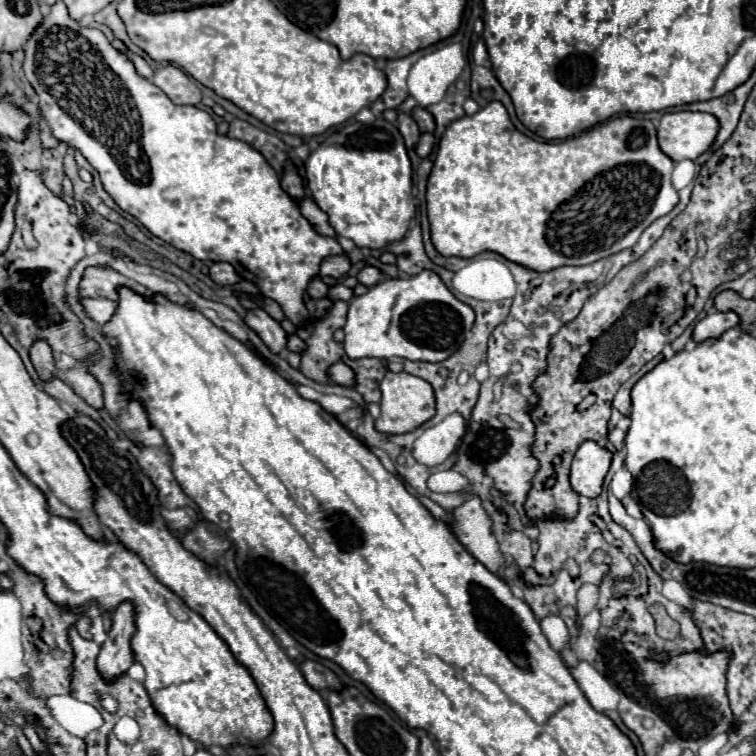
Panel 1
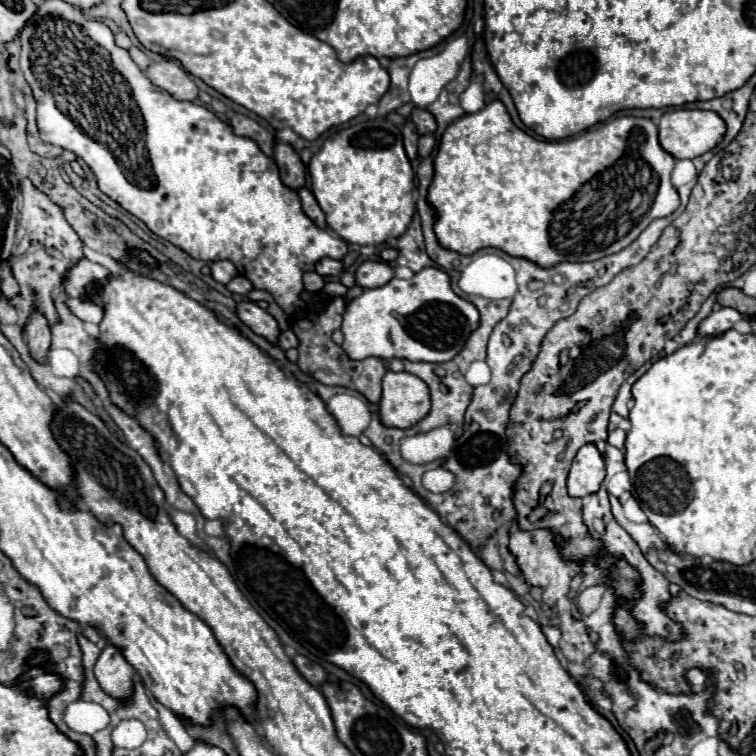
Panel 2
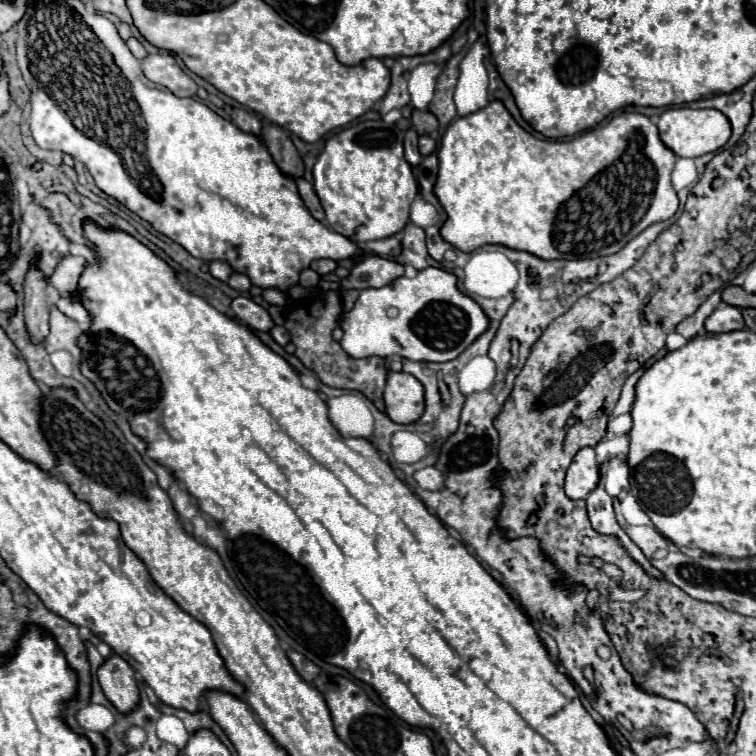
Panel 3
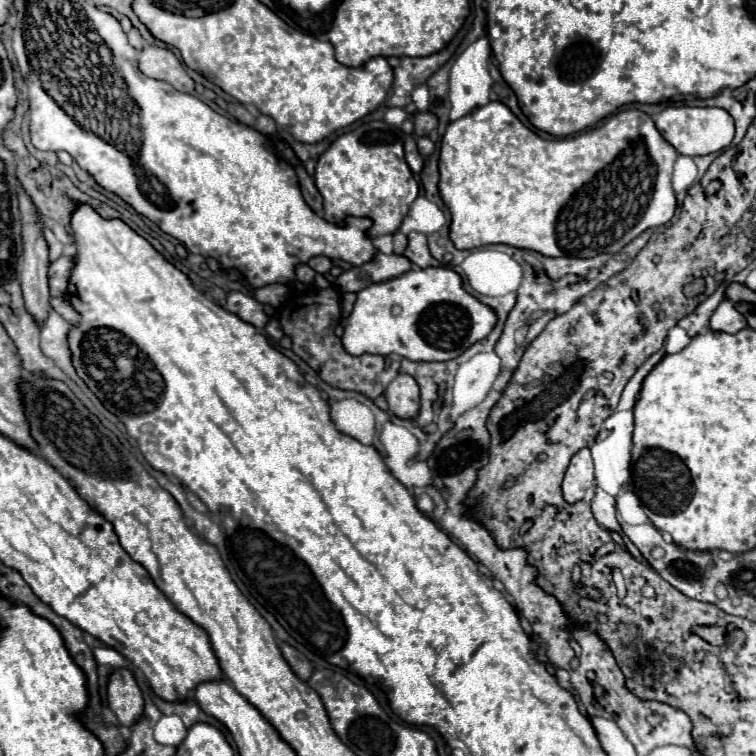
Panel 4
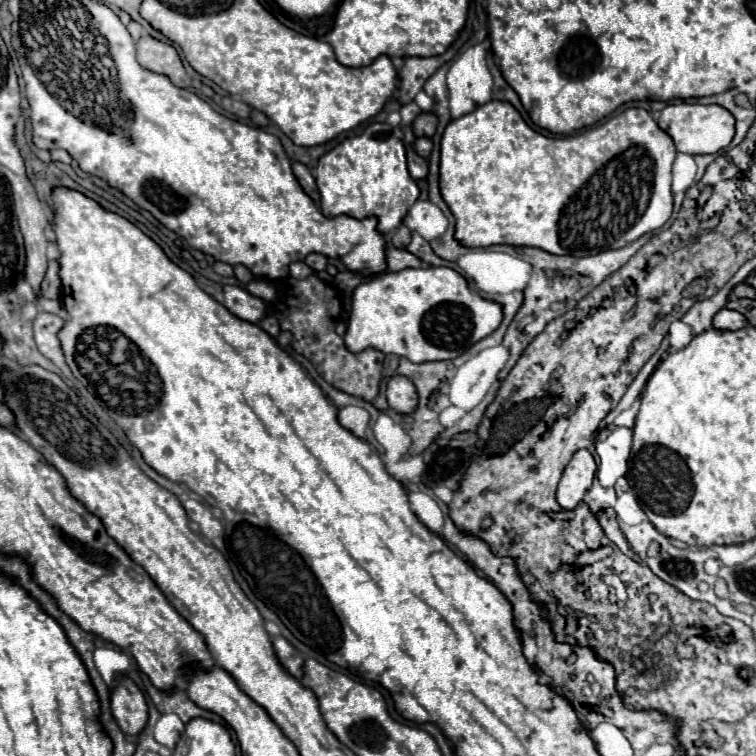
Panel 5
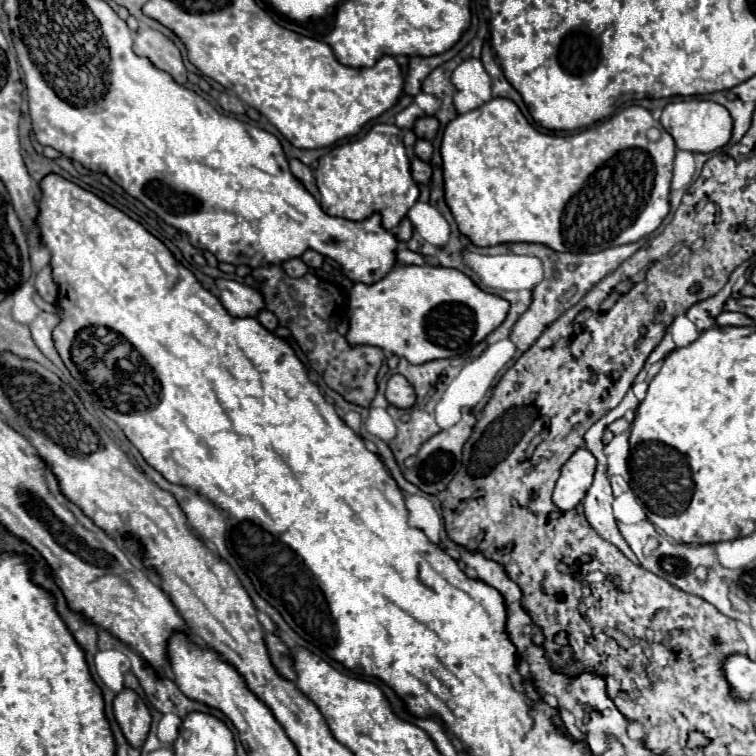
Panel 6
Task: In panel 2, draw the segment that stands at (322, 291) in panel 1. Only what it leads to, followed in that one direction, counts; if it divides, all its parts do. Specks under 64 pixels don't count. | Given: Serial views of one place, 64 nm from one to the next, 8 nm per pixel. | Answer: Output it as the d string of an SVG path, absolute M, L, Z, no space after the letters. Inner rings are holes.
M306 272L302 280L304 280L304 288L306 288L308 292L318 292L318 290L322 290L322 286L324 286L322 276L318 276L316 272Z

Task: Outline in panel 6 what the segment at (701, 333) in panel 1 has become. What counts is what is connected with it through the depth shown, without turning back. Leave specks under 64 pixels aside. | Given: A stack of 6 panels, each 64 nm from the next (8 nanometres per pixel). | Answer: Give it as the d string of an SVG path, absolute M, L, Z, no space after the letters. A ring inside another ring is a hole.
M722 312L718 318L716 318L718 326L752 326L754 320L740 314L740 312Z

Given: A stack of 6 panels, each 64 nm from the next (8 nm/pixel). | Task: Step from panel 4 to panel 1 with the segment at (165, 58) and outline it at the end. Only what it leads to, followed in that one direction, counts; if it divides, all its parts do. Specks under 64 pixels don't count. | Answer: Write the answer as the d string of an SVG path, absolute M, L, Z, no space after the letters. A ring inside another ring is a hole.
M174 64L154 70L152 84L156 84L174 104L200 104L202 94L194 80Z

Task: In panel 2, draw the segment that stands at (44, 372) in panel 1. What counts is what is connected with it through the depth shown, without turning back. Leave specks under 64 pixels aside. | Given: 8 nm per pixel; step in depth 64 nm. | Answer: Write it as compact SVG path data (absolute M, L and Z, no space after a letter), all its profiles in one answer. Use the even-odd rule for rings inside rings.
M32 310L24 326L24 332L26 332L26 342L30 346L32 356L44 362L50 350L50 326L48 326L46 316L40 310Z

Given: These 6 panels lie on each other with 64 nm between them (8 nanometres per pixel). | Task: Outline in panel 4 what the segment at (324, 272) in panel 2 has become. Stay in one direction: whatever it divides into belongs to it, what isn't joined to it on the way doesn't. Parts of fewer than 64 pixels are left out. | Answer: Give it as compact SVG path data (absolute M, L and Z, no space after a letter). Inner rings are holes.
M314 256L314 258L308 260L308 266L314 268L316 272L324 274L324 272L328 272L328 270L332 268L332 262L330 262L330 258L326 258L326 256Z

